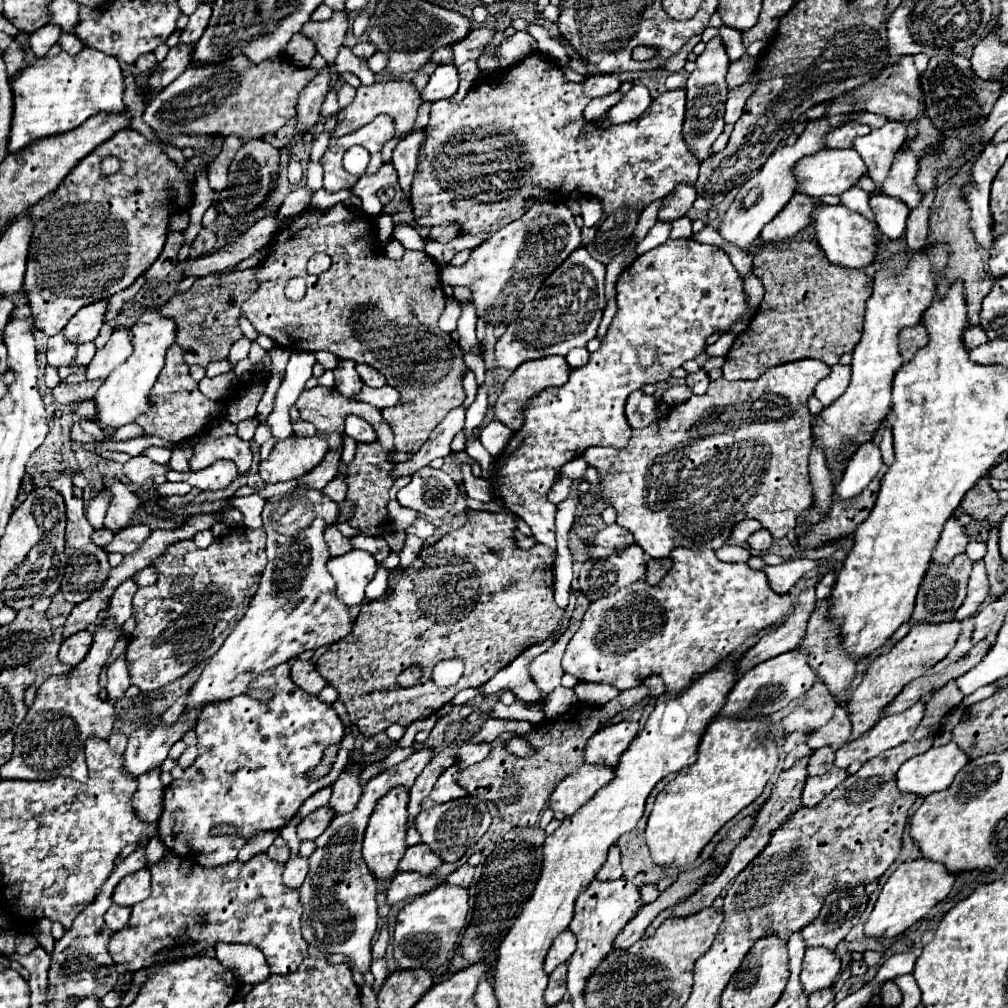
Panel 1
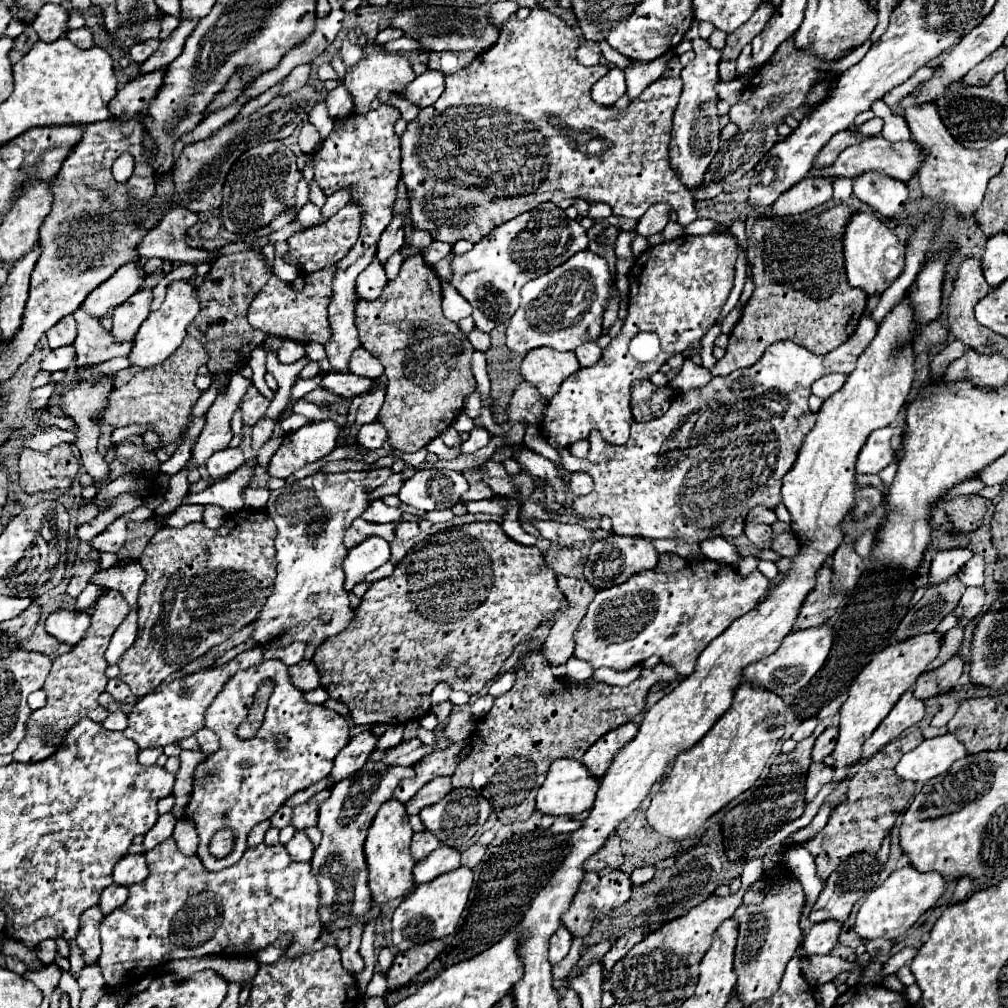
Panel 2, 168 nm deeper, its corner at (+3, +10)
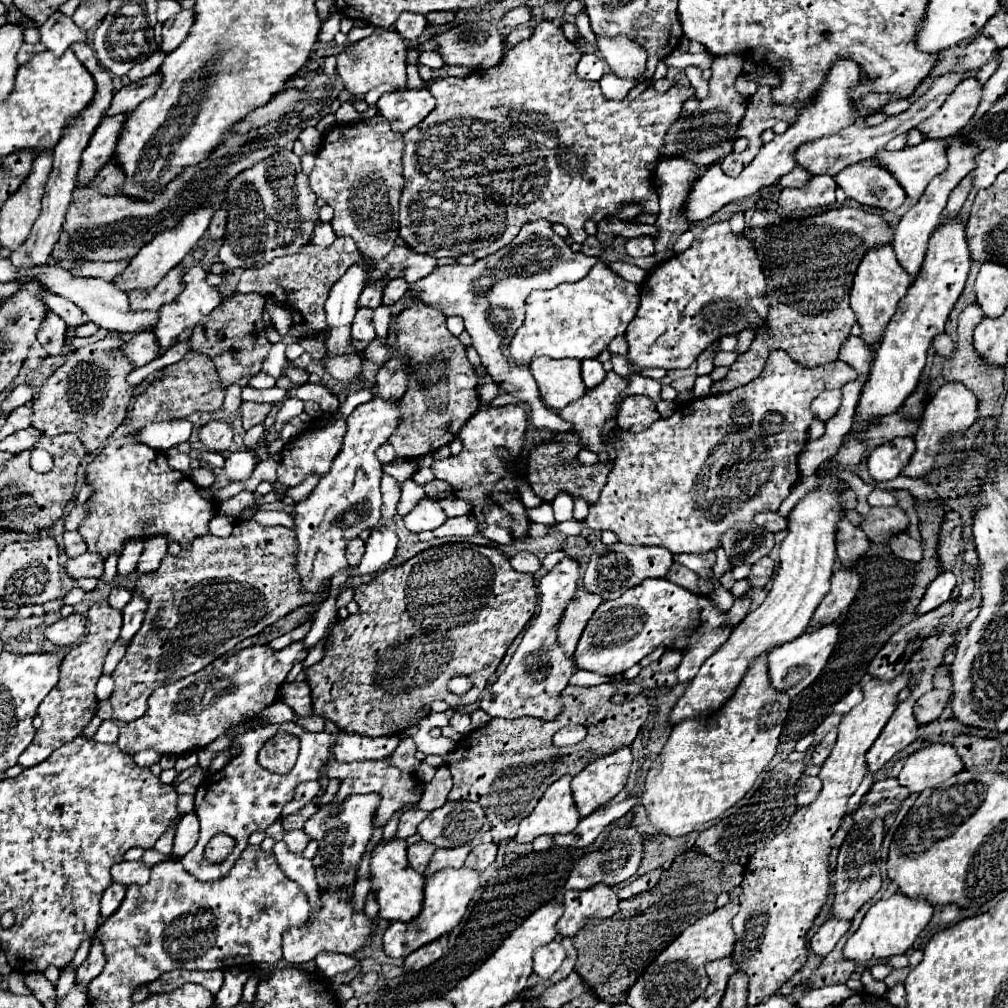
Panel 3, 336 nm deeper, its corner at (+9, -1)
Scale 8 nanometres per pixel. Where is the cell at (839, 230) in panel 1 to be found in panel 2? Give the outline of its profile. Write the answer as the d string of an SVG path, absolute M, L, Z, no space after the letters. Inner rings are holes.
M856 212L844 234L844 260L850 286L864 290L868 296L882 294L904 272L904 252L904 244L882 220L868 212Z

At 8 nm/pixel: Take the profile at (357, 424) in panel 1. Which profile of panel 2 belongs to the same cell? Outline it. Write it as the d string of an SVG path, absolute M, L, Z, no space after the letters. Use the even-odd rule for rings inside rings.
M380 422L364 424L358 432L358 444L368 450L380 450L386 440L388 440L388 432Z

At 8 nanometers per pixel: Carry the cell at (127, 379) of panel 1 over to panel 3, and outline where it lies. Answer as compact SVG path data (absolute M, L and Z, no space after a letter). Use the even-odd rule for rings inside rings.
M192 267L190 271L186 271L184 275L184 291L172 301L172 303L166 303L158 309L158 323L156 327L152 329L152 333L156 335L158 339L158 345L160 345L160 353L166 353L178 339L178 335L182 335L182 331L186 329L192 329L198 325L198 321L208 315L218 303L220 303L220 295L216 291L216 287L210 287L206 283L206 271L202 267Z

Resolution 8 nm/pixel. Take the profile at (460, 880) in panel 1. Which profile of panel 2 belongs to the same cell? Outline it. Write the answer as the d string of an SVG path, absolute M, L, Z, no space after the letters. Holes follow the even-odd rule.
M472 844L470 848L466 848L466 850L462 852L462 866L474 868L474 866L482 860L484 854L486 854L486 846L482 846L482 844Z

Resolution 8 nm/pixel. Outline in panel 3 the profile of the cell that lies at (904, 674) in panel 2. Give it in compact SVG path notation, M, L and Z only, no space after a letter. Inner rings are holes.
M900 673L890 683L868 679L862 685L862 703L842 717L836 745L820 767L818 777L824 783L820 795L816 801L794 813L790 825L776 835L770 845L758 849L744 869L740 913L732 919L732 929L736 933L734 951L738 951L738 971L746 971L750 983L748 1007L754 1007L774 995L806 961L806 933L830 891L830 839L838 831L842 815L848 811L848 797L858 789L868 773L864 753L872 747L884 723L892 717L898 693L910 683L910 679L910 673Z

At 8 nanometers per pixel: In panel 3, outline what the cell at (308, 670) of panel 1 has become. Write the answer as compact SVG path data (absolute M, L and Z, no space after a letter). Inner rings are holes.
M292 681L282 683L280 687L282 703L290 705L298 715L306 717L312 715L312 701L310 701L310 687L306 681Z

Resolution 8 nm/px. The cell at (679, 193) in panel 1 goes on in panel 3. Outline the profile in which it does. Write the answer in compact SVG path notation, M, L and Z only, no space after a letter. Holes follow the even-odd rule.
M642 235L642 237L636 237L636 239L628 239L628 241L626 241L626 253L628 253L630 257L652 255L652 253L654 253L654 237Z

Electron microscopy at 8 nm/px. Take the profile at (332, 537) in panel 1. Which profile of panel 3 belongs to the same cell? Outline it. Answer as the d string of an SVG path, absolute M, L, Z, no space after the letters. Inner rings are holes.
M358 537L358 539L352 539L346 547L346 559L348 559L348 565L356 565L360 559L362 559L362 553L364 553L364 541Z

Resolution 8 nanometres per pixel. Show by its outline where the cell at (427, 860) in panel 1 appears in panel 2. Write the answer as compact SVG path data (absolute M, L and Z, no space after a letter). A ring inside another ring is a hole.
M424 830L424 832L418 832L418 834L412 836L410 852L412 852L412 856L414 856L416 860L424 860L424 858L426 858L432 850L436 850L438 846L440 846L438 838L436 838L432 832Z

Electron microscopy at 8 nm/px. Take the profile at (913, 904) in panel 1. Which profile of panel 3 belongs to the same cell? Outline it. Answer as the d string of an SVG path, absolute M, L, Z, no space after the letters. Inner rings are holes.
M900 891L888 899L880 899L866 911L860 927L846 941L844 945L846 959L866 963L868 959L886 959L890 955L906 953L920 935L920 931L928 925L932 913L934 913L932 903L926 903L926 899L912 899L908 895L902 895Z

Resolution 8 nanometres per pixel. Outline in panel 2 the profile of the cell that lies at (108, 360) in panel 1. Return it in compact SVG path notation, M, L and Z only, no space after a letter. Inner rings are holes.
M144 288L136 296L130 296L124 304L114 308L114 312L112 312L112 320L114 320L112 334L114 334L116 340L124 342L124 340L132 340L134 338L134 334L140 328L140 324L150 314L152 300L154 300L152 290Z

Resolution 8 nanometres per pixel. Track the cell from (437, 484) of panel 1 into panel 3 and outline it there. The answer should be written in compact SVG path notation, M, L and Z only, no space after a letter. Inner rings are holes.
M424 497L416 503L416 507L404 515L404 525L410 531L430 531L440 527L446 521L446 513L440 507L440 497Z

